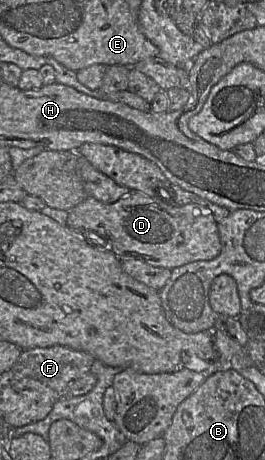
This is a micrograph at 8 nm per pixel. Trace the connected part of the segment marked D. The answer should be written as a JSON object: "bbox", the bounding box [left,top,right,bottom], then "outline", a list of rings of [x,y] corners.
{"bbox":[66,191,222,270],"outline":[[[138,191],[113,203],[87,197],[69,210],[66,224],[72,230],[91,230],[97,234],[95,238],[106,238],[108,249],[120,259],[138,259],[171,270],[197,260],[212,260],[222,249],[217,222],[204,207],[166,204]]]}

